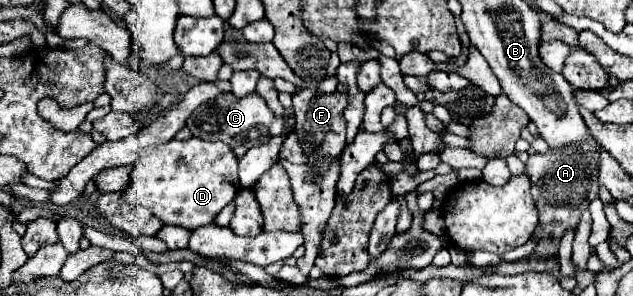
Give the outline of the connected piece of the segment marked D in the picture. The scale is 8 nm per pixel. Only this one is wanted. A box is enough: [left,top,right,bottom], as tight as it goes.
[119,138,239,230]

